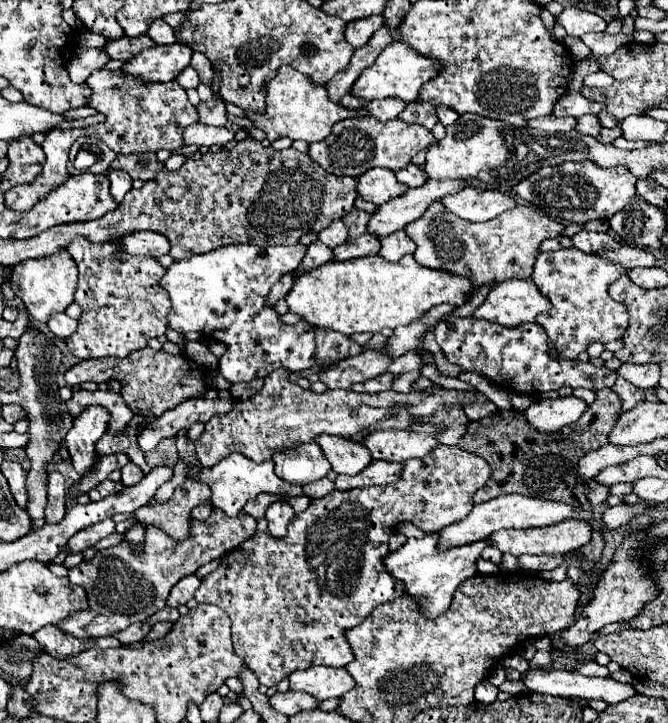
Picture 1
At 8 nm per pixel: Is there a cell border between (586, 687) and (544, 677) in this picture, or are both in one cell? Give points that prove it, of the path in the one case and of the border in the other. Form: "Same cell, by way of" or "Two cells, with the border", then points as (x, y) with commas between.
Same cell, by way of (565, 689)

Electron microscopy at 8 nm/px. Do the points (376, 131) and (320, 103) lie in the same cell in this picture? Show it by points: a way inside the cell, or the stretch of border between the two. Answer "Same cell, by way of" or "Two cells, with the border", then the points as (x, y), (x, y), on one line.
Two cells, with the border (310, 145), (328, 138), (332, 133), (334, 124), (348, 118), (370, 115)

